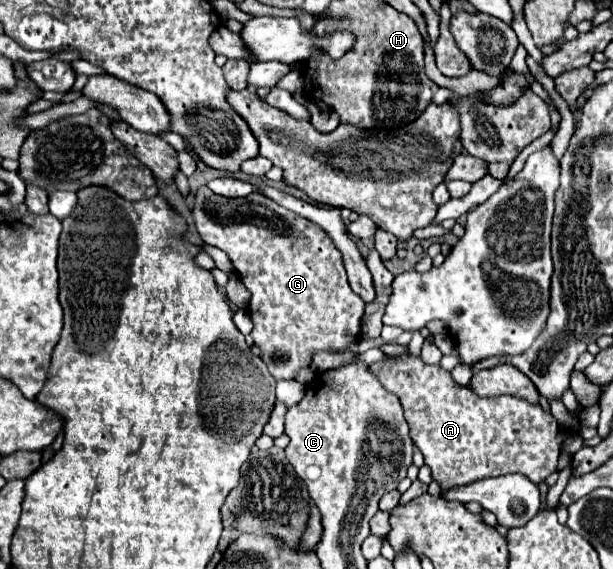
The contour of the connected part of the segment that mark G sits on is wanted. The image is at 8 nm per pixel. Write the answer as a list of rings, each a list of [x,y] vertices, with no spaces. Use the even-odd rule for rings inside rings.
[[[199,187],[197,193],[195,193],[195,199],[193,199],[193,221],[195,221],[195,227],[201,235],[201,239],[213,247],[219,247],[221,251],[225,251],[233,263],[233,269],[237,271],[241,283],[249,289],[251,293],[251,301],[247,305],[247,309],[251,307],[251,321],[253,321],[253,331],[251,331],[251,339],[255,343],[255,347],[259,347],[261,351],[261,359],[263,363],[269,367],[269,373],[281,381],[281,379],[295,379],[299,369],[303,367],[309,367],[311,361],[313,361],[313,353],[315,351],[339,351],[339,349],[347,349],[353,341],[357,341],[359,333],[361,333],[361,317],[365,313],[365,303],[361,301],[361,297],[351,289],[349,281],[347,281],[347,275],[345,275],[345,267],[343,267],[343,259],[341,255],[333,255],[335,253],[335,247],[331,243],[331,239],[327,237],[327,233],[323,233],[323,229],[319,229],[315,223],[307,221],[305,217],[277,205],[275,201],[271,201],[269,197],[261,195],[261,193],[251,193],[247,197],[241,197],[241,199],[227,199],[227,197],[219,197],[217,193],[211,193],[211,189],[207,187]]]

